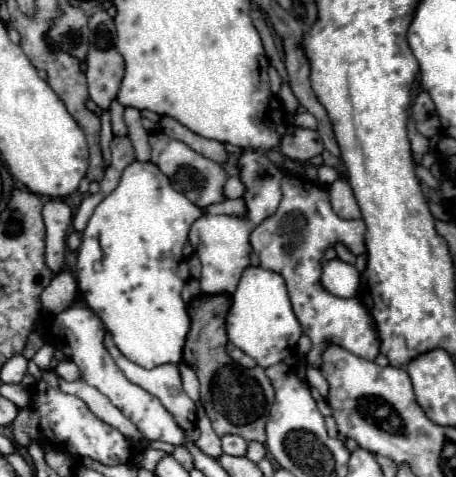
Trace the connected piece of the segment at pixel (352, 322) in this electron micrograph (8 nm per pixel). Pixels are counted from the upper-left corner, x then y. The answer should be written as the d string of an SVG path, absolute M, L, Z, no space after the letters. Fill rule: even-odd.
M285 175L281 179L281 193L283 193L283 199L279 203L279 209L271 217L267 217L251 233L251 247L253 247L253 253L259 257L259 263L261 263L263 269L275 271L285 279L285 285L287 285L287 291L289 291L291 303L293 303L293 311L295 311L299 323L303 325L303 333L309 335L309 339L313 343L311 351L307 355L307 361L311 365L319 367L321 365L321 355L329 345L339 345L339 347L351 351L357 357L373 361L379 355L379 345L381 343L379 343L379 335L377 335L371 313L365 309L365 305L359 299L335 297L321 285L321 271L323 271L321 263L323 263L323 255L329 247L333 247L337 243L343 243L353 255L365 255L365 251L367 251L365 249L365 223L361 219L347 221L347 219L337 217L331 209L327 189L311 183L309 179L303 179L303 177L299 179L295 175Z

